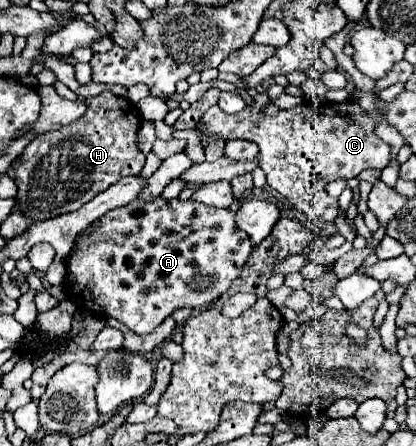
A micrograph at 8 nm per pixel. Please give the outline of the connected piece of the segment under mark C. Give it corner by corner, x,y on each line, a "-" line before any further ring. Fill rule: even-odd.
265,92
253,96
255,106
247,106
239,114
225,114
219,106
211,106
201,118
205,132
215,140
245,138
259,146
259,166
267,174
267,184
283,194
297,210
303,210
313,222
333,222
338,216
338,201
330,198
325,186
337,178
355,178
359,170
383,170
391,160
391,146
375,136
375,122
353,100
347,102
303,102
277,116
261,116
261,108
269,102

